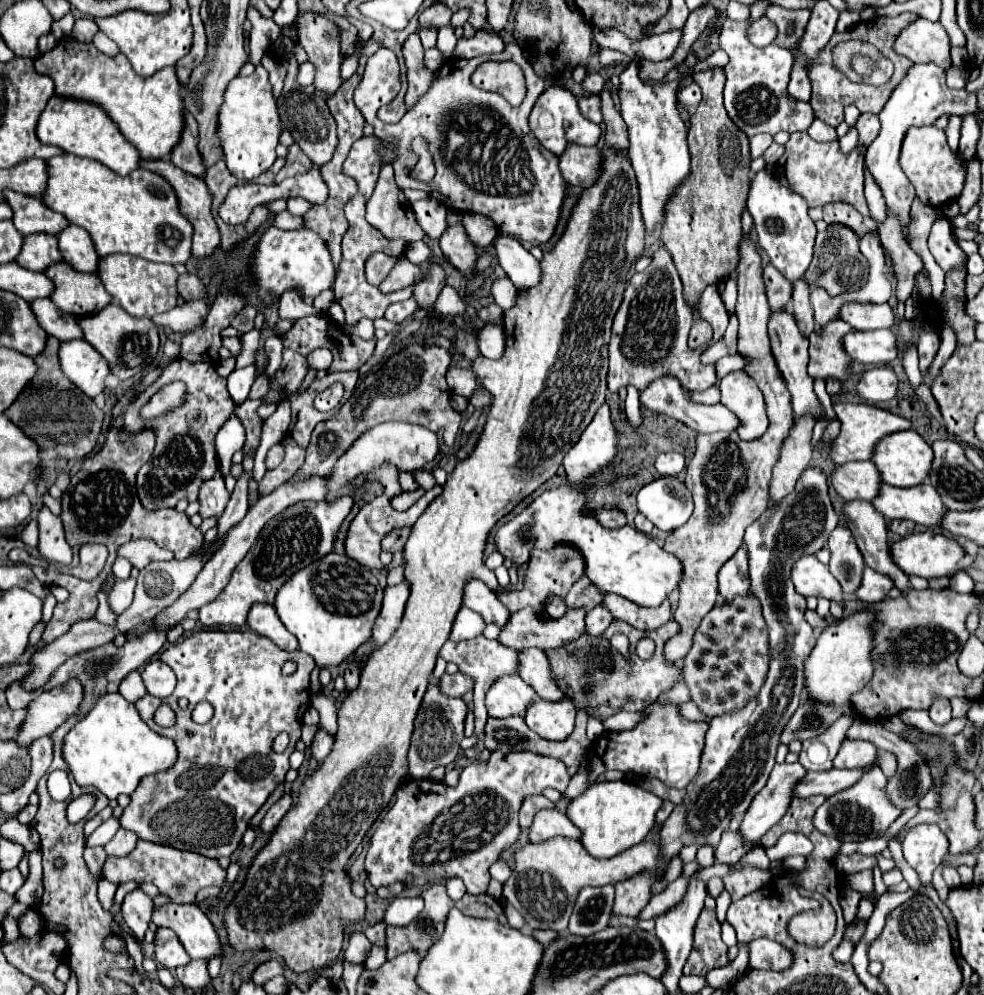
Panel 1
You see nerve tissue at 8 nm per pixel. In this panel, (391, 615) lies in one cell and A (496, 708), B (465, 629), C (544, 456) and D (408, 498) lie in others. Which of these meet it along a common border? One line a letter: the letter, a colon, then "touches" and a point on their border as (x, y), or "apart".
A: apart
B: apart
C: touches (402, 614)
D: apart

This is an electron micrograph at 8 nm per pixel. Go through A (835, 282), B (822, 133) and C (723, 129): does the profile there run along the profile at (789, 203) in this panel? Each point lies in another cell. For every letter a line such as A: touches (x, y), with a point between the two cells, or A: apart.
A: touches (812, 255)
B: apart
C: touches (748, 191)

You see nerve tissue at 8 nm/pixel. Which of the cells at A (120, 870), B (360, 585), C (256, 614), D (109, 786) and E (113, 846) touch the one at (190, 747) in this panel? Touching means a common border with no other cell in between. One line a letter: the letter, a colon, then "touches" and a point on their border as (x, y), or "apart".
A: touches (177, 849)
B: touches (309, 655)
C: touches (273, 642)
D: touches (162, 735)
E: touches (130, 830)

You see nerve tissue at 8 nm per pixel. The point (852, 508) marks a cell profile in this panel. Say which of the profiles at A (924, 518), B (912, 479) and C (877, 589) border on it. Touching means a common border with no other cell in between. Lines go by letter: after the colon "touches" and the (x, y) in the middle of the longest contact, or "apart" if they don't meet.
A: touches (879, 511)
B: apart
C: touches (881, 573)

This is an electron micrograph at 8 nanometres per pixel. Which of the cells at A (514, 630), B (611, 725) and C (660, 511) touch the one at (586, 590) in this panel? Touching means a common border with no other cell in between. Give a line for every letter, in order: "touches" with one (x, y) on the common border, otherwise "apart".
A: touches (578, 608)
B: apart
C: apart

